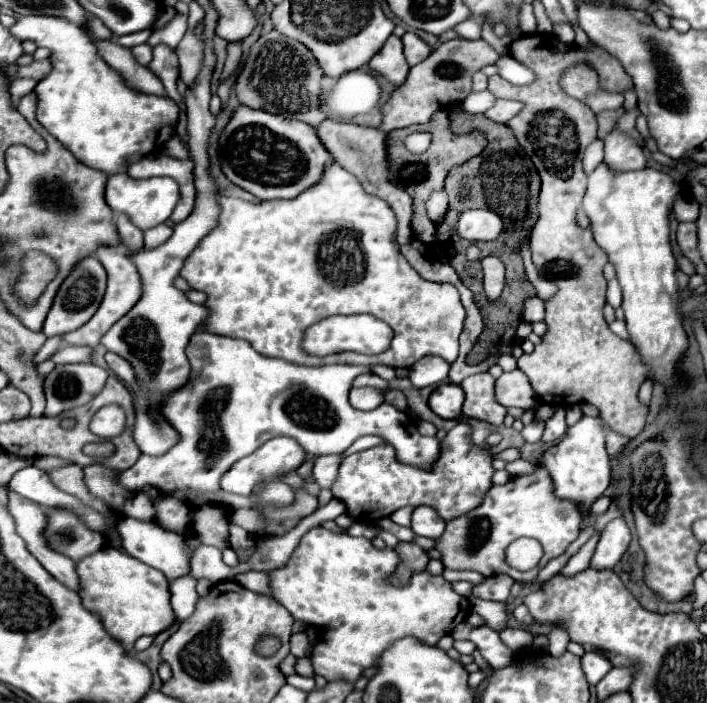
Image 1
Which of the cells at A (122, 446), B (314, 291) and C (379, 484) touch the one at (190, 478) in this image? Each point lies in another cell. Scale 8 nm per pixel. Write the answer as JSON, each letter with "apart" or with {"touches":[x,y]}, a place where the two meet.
{"A":{"touches":[132,465]},"B":{"touches":[280,357]},"C":{"touches":[410,463]}}

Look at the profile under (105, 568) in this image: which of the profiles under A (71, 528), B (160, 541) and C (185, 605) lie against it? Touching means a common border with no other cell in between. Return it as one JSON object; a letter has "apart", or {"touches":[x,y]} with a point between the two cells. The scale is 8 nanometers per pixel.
{"A":{"touches":[93,553]},"B":{"touches":[144,563]},"C":{"touches":[170,603]}}

